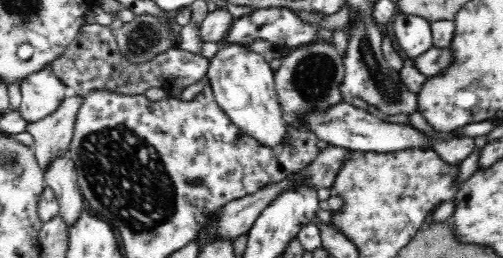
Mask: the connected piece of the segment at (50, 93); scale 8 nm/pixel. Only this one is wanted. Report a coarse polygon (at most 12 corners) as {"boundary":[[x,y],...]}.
{"boundary":[[52,68],[19,82],[20,113],[50,116],[69,90]]}

